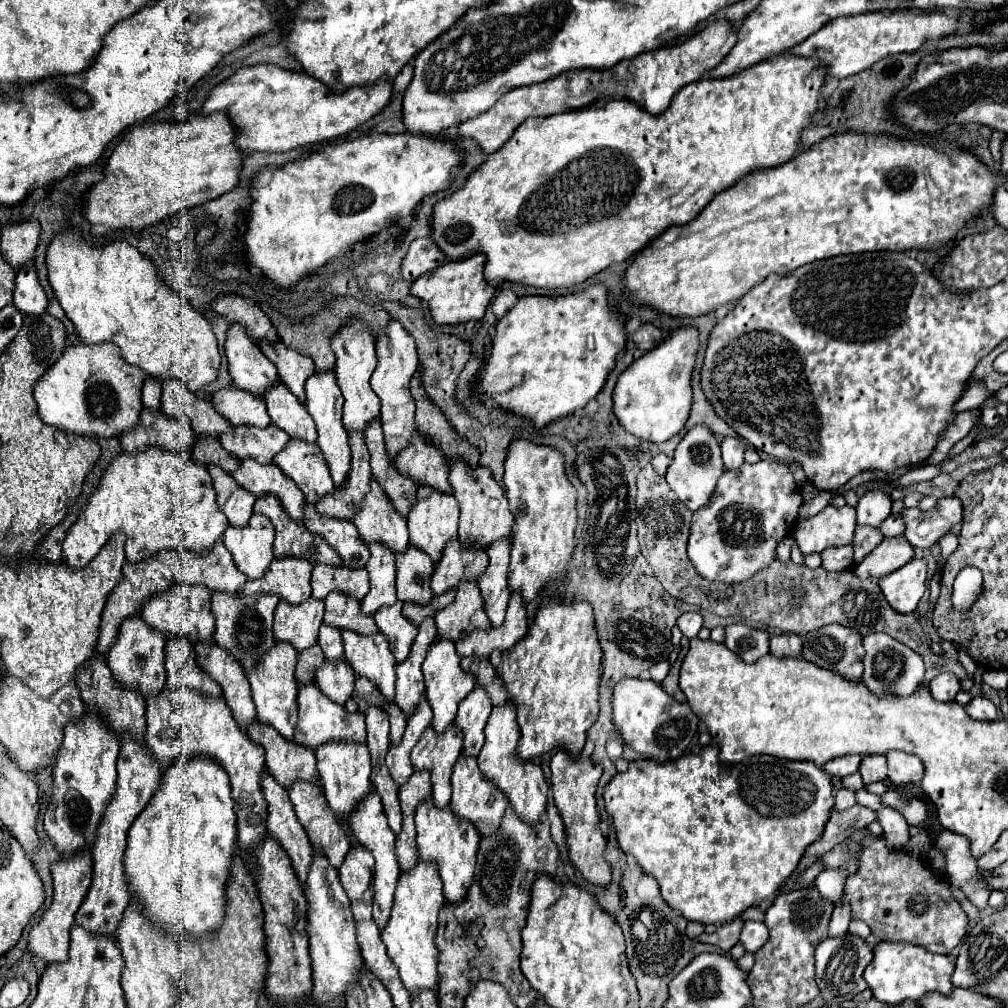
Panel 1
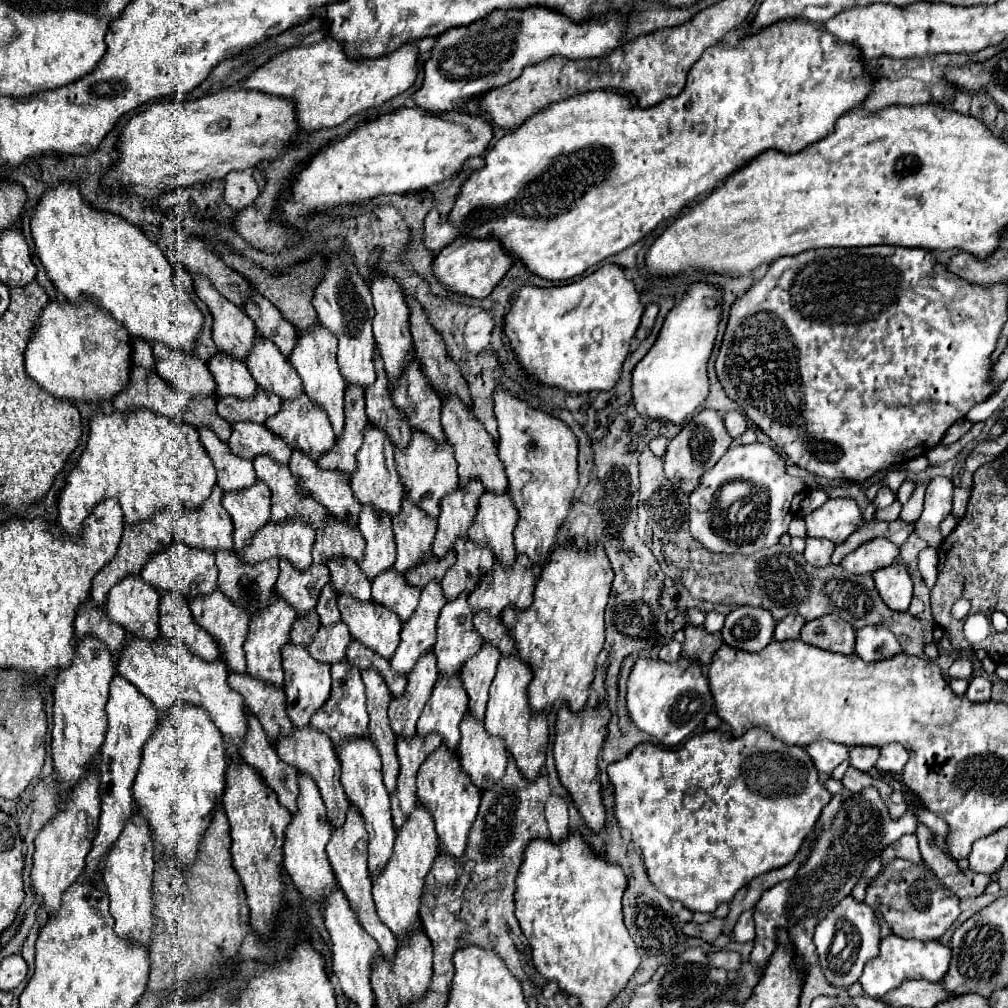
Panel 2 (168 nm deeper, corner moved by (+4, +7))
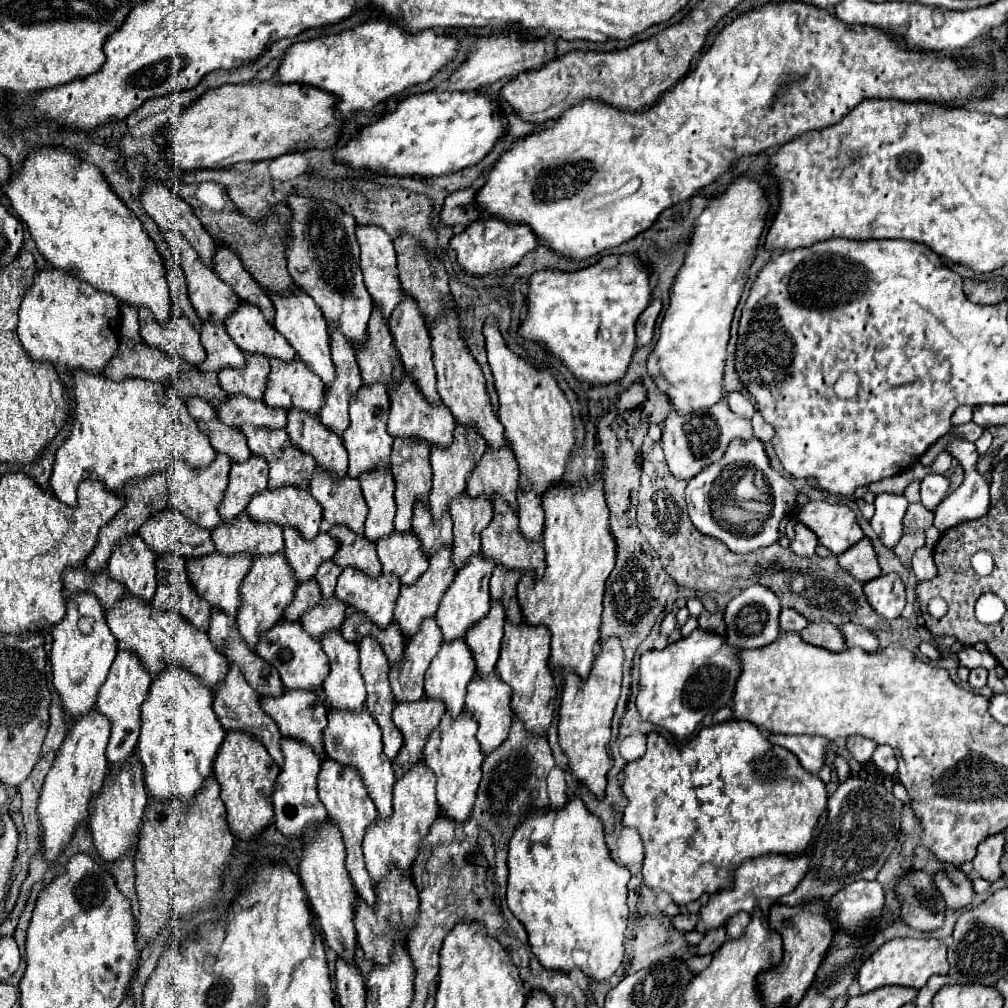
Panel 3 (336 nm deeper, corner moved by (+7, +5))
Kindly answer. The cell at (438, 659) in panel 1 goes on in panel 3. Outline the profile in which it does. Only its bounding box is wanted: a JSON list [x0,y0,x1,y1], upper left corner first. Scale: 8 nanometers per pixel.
[436,554,494,642]

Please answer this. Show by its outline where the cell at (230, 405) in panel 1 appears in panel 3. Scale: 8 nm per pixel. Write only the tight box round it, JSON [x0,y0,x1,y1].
[200,322,246,374]

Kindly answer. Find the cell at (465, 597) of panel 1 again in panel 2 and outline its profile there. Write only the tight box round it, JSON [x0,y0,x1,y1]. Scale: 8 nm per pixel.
[441,538,495,600]

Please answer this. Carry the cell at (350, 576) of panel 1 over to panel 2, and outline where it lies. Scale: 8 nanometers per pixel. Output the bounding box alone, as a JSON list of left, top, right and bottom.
[313,514,365,562]

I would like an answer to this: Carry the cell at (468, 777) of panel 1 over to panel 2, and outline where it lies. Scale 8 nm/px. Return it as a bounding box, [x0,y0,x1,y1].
[459,712,507,790]

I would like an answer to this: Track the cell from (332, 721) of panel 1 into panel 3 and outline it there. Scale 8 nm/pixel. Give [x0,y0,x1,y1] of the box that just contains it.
[258,620,328,692]

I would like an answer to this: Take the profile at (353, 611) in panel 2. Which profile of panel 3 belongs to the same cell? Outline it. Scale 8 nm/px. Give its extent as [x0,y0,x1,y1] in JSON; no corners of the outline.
[336,570,400,630]

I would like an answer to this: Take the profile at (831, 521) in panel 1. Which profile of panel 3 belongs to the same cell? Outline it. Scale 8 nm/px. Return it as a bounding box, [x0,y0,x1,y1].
[794,502,864,554]

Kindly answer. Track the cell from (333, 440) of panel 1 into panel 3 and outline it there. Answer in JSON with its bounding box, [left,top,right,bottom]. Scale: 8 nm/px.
[270,288,336,388]

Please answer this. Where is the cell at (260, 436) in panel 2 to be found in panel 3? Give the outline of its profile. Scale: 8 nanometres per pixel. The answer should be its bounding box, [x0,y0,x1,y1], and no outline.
[218,398,286,428]

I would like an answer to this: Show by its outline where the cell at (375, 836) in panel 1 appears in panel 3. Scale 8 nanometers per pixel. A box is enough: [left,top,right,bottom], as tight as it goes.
[324,708,396,822]

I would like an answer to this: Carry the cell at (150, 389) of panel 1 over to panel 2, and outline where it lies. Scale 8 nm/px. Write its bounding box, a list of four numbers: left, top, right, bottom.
[131,340,155,368]

